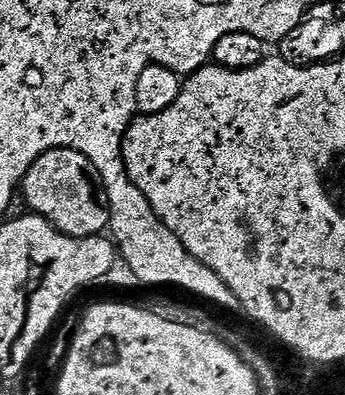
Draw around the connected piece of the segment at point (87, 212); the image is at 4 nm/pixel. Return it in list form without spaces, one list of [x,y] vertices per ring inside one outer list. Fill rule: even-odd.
[[[55,148],[44,152],[24,176],[22,191],[31,211],[46,219],[64,235],[75,239],[98,236],[109,231],[110,210],[104,180],[94,162],[78,150]]]

